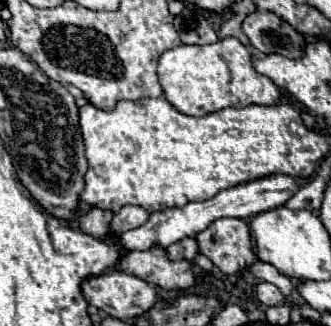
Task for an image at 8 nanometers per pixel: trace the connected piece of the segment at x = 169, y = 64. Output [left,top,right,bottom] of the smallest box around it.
[157,38,279,116]

